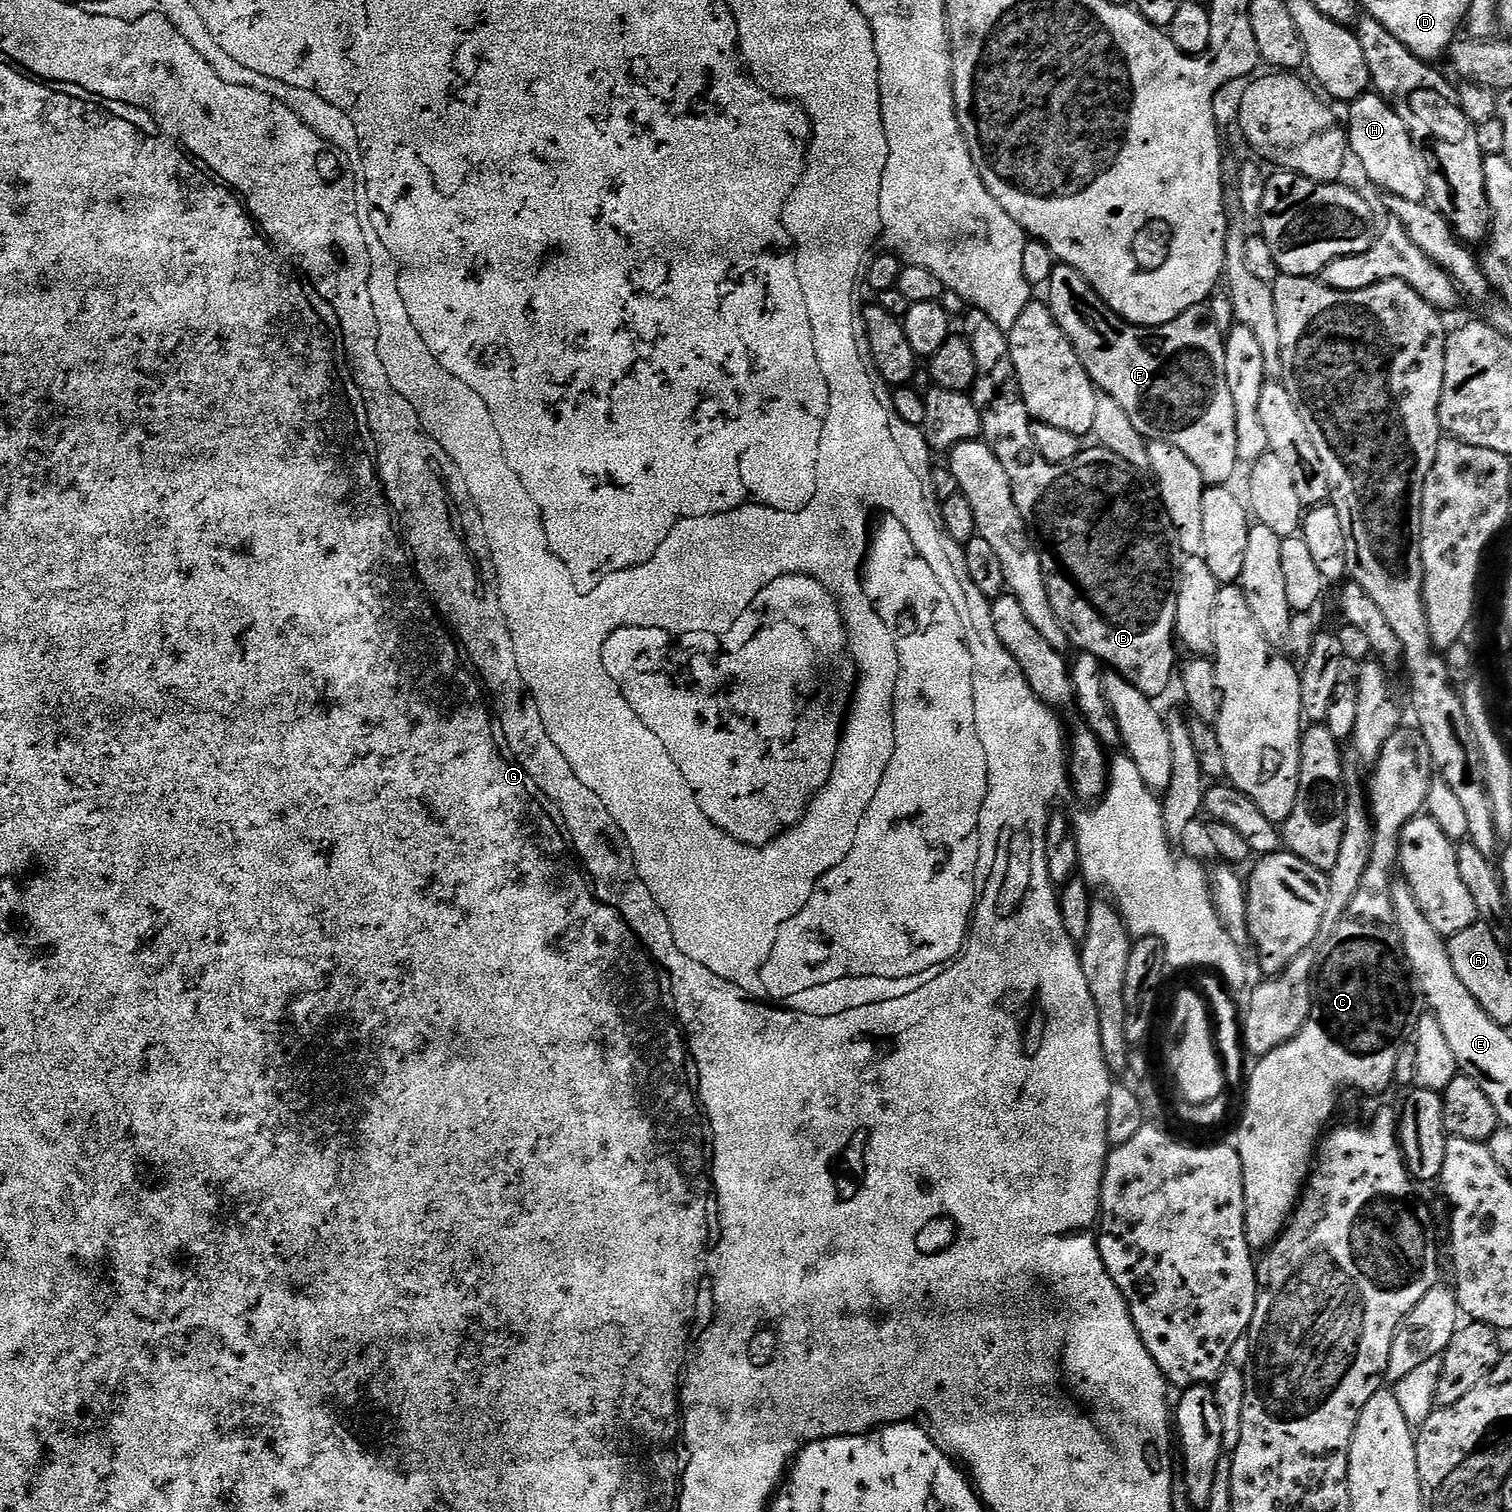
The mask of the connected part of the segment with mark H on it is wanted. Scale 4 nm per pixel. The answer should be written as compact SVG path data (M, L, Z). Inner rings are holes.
M1365 94L1351 101L1346 116L1346 131L1351 155L1356 156L1364 172L1383 191L1391 196L1406 198L1410 202L1424 200L1428 187L1424 172L1420 169L1420 156L1408 132L1408 127L1398 118L1396 111L1379 94Z

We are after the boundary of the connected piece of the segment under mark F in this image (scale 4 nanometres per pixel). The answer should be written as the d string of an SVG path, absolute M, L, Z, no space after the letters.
M1057 263L1050 274L1046 291L1048 308L1058 326L1062 326L1066 338L1070 338L1082 366L1088 371L1088 377L1103 395L1122 405L1138 434L1148 440L1165 440L1178 446L1178 450L1182 450L1182 454L1198 466L1198 474L1202 474L1205 485L1227 485L1240 460L1242 437L1236 429L1234 397L1226 383L1226 336L1212 321L1211 311L1204 304L1195 304L1162 326L1143 328L1141 324L1123 320L1117 312L1110 310L1081 272L1061 263Z

